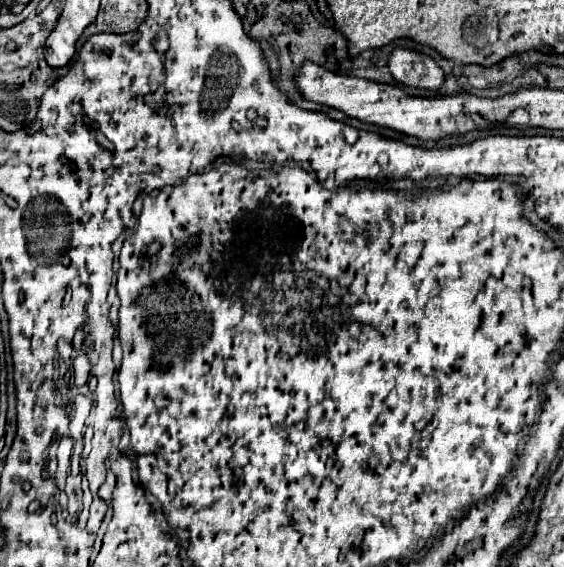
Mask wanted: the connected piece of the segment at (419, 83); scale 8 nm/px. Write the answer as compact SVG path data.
M396 47L388 57L388 69L402 85L414 85L420 89L438 91L444 81L444 71L438 63L420 51Z

